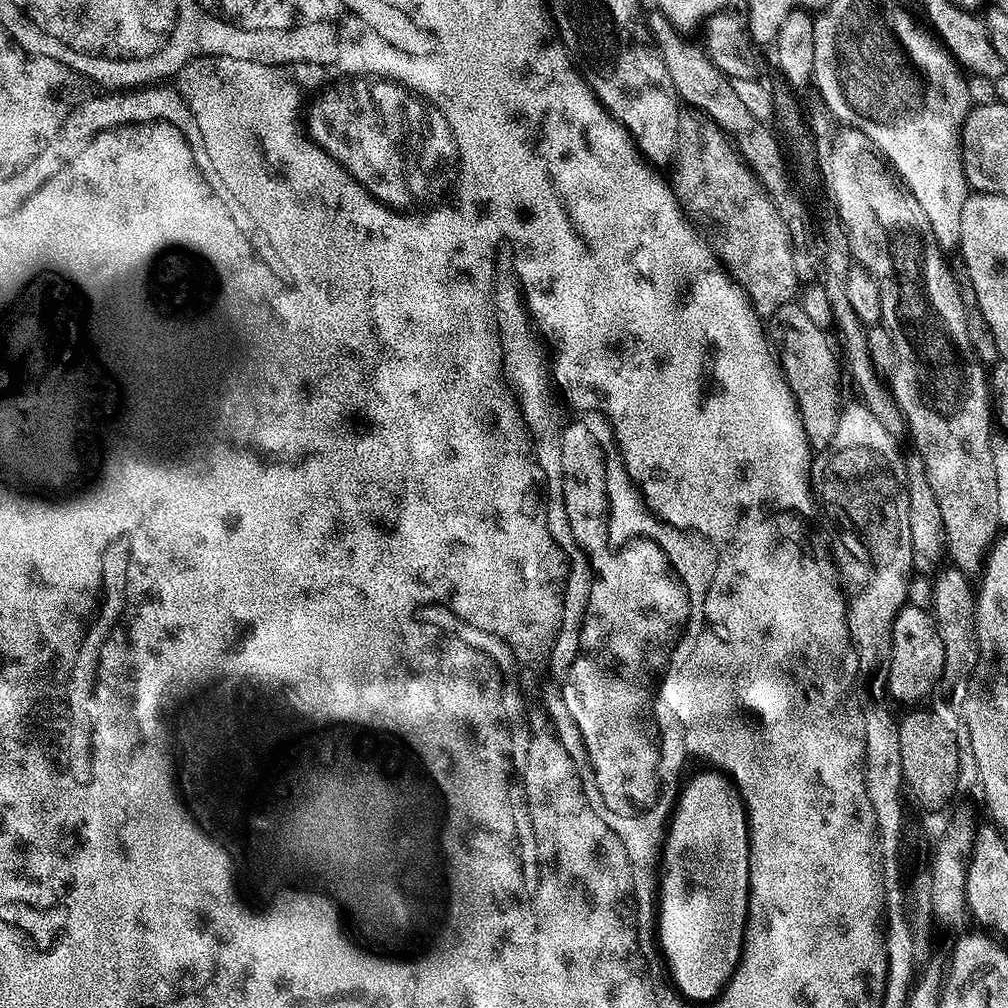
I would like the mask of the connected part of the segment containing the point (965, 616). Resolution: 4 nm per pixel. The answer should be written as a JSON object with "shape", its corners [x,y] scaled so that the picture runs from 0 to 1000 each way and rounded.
{"shape":[[[937,562],[928,568],[927,597],[923,610],[929,617],[929,624],[935,633],[935,669],[931,687],[938,690],[946,686],[948,681],[959,680],[968,668],[972,642],[970,641],[970,625],[968,624],[968,588],[969,584],[962,576],[961,568],[947,562]]]}

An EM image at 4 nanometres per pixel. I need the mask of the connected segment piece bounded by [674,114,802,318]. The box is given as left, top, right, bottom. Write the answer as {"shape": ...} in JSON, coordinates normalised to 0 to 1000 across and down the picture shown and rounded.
{"shape":[[[683,113],[675,121],[675,150],[671,167],[669,189],[678,213],[700,235],[700,241],[710,251],[711,258],[721,266],[722,273],[742,295],[743,302],[756,315],[765,315],[775,306],[791,297],[796,275],[788,264],[786,237],[780,228],[780,220],[768,208],[768,200],[761,188],[742,168],[725,139],[715,131],[708,120]]]}

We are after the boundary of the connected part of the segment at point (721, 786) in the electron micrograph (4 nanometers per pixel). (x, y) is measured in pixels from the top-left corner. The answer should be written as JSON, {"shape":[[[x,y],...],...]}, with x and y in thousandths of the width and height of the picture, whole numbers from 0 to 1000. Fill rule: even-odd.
{"shape":[[[705,765],[688,771],[687,779],[684,782],[682,779],[674,787],[673,797],[665,811],[665,820],[661,825],[661,840],[657,845],[657,872],[653,877],[653,890],[655,889],[655,933],[653,937],[654,939],[660,940],[663,948],[667,948],[667,960],[671,960],[671,972],[675,972],[677,986],[682,992],[689,988],[708,988],[710,980],[718,976],[718,968],[730,964],[734,956],[734,943],[738,940],[738,918],[742,916],[742,812],[740,803],[729,777],[713,765]]]}

